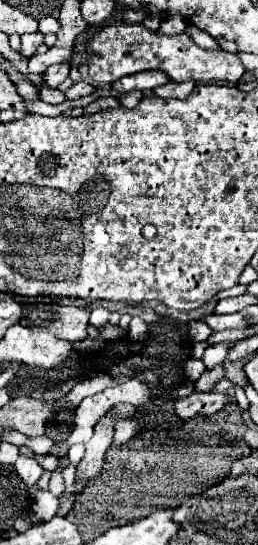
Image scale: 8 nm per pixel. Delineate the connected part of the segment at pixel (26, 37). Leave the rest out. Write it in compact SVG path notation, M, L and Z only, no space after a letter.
M41 32L23 34L23 36L21 36L21 54L23 54L25 58L31 58L41 44L43 44L43 34L41 34Z

